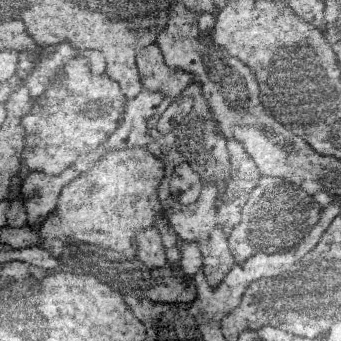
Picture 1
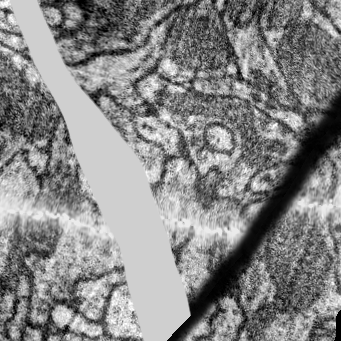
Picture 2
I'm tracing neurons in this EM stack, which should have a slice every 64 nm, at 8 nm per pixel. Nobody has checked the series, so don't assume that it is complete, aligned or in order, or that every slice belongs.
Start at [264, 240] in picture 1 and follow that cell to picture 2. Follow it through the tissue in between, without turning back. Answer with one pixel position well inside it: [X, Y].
[197, 47]

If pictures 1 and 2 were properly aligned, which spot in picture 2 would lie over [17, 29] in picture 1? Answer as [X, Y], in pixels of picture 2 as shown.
[238, 317]

